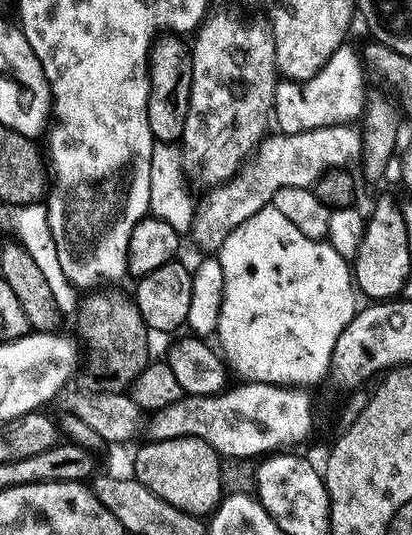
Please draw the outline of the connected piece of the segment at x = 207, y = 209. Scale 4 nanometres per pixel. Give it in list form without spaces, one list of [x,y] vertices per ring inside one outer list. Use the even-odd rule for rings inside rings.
[[[353,123],[321,126],[305,133],[287,134],[280,131],[266,136],[253,156],[242,166],[240,173],[224,185],[214,188],[205,202],[196,206],[191,238],[201,251],[220,250],[223,239],[239,227],[255,211],[272,202],[275,191],[283,187],[310,188],[323,174],[345,171],[362,160],[362,130]]]

